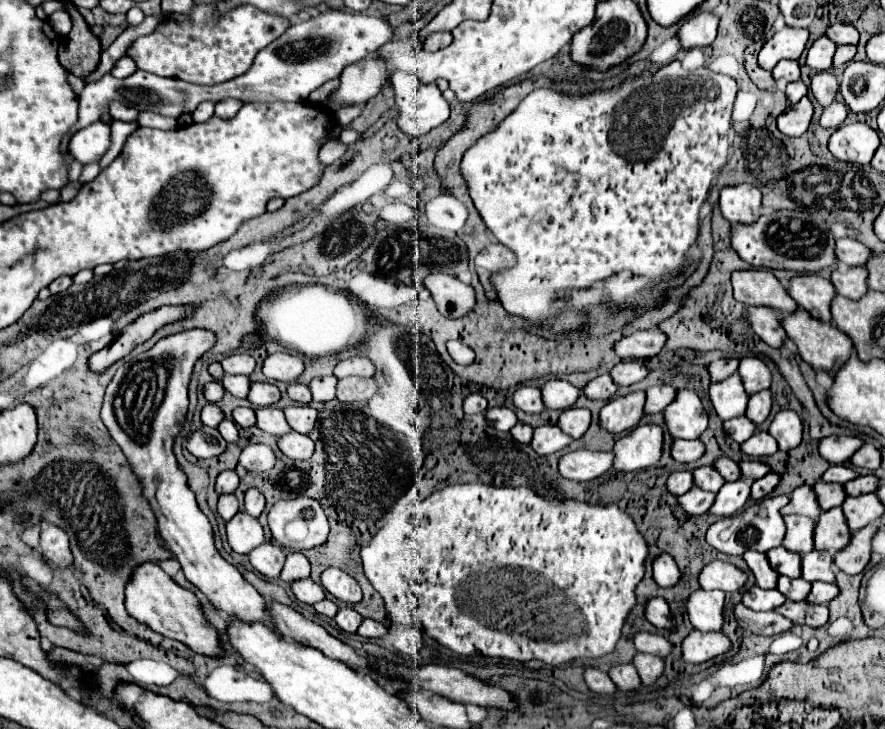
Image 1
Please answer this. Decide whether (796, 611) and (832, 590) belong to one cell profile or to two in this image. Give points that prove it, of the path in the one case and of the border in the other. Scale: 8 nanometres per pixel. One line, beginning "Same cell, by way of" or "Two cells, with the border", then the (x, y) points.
Two cells, with the border (807, 601), (817, 605), (828, 605)

